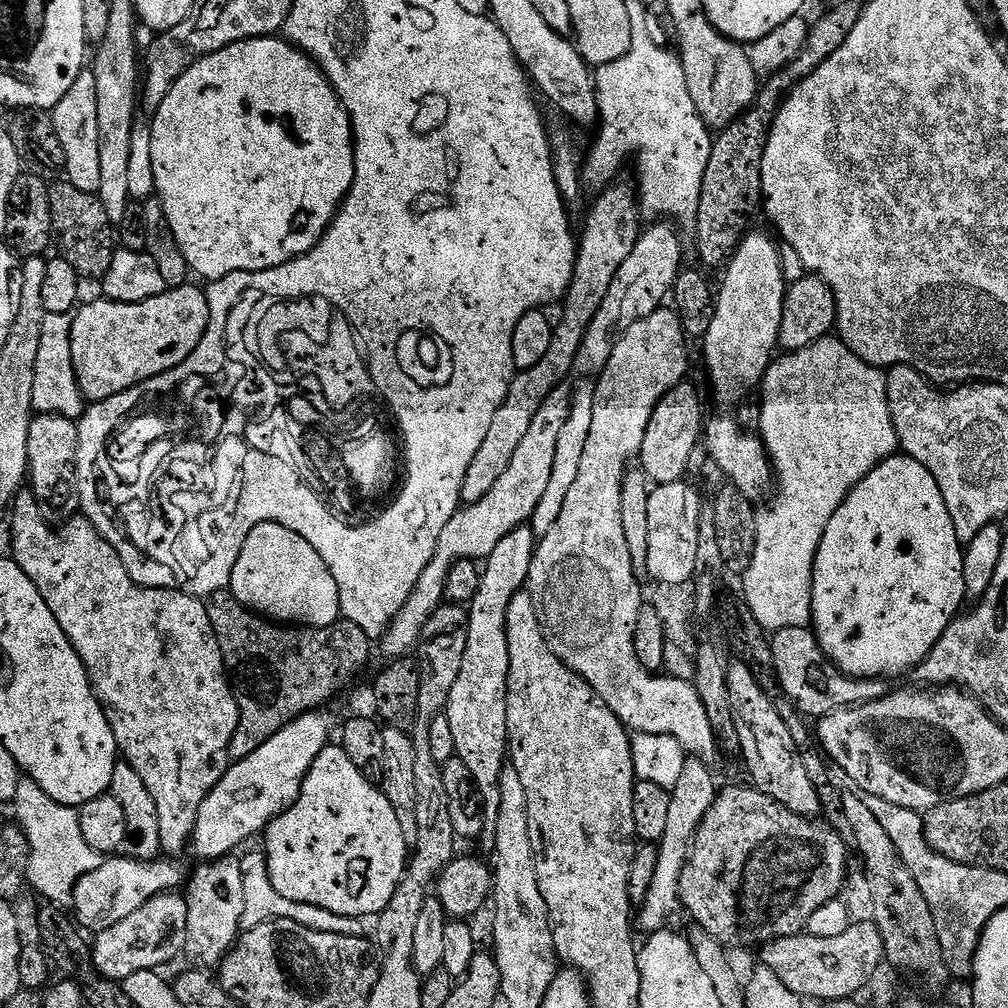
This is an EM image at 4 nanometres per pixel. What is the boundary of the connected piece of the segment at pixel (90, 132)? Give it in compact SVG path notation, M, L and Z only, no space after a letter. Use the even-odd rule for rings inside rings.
M95 71L80 72L74 86L66 90L66 98L62 98L51 113L58 142L62 142L62 150L66 154L64 172L67 183L78 186L78 190L99 193L102 169L98 154L98 82Z

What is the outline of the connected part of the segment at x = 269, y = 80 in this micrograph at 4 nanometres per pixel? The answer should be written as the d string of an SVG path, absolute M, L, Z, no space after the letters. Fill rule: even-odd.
M279 35L259 36L253 40L243 40L242 42L234 42L230 46L226 46L222 50L218 50L209 56L201 56L190 66L190 70L186 70L186 74L182 74L182 78L178 78L178 82L174 82L174 86L170 90L170 94L166 94L166 98L162 102L162 106L158 106L154 110L156 116L150 120L152 133L150 134L150 155L154 158L154 182L156 183L156 196L159 199L162 210L166 214L166 222L170 222L170 230L174 230L174 238L178 238L178 246L182 250L182 254L186 258L189 269L193 273L196 272L200 276L205 276L205 281L221 280L226 278L226 274L234 274L235 272L261 272L262 270L270 270L274 266L282 266L286 262L290 262L294 258L298 258L302 254L306 254L314 247L315 244L324 236L324 232L335 218L340 210L341 204L348 196L350 186L354 182L354 142L352 141L352 119L348 116L346 106L342 106L342 102L338 98L338 94L334 90L334 86L326 78L326 74L322 71L316 61L312 57L305 54L302 49L296 47L295 44L287 39L281 38Z

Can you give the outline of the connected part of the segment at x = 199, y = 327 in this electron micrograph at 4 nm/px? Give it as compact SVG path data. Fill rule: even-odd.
M192 287L169 288L158 294L158 298L150 298L137 304L123 304L99 298L100 300L90 301L88 305L85 303L72 316L72 365L85 401L109 400L114 398L114 394L122 394L139 384L145 384L147 380L161 376L163 372L184 365L186 358L194 354L198 342L202 342L210 322L207 291L203 287Z

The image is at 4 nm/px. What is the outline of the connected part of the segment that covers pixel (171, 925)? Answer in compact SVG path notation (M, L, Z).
M175 891L163 892L156 897L150 898L142 910L134 910L130 918L125 918L122 922L117 922L115 926L110 926L104 932L95 937L92 949L92 963L96 965L97 972L106 980L122 982L130 978L130 974L139 972L151 972L163 969L163 964L168 964L183 948L189 943L188 927L186 926L186 910L188 901L183 895Z

